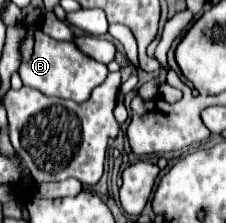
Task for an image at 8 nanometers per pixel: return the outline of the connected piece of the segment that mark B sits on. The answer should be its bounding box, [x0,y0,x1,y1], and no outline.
[18,24,108,102]

